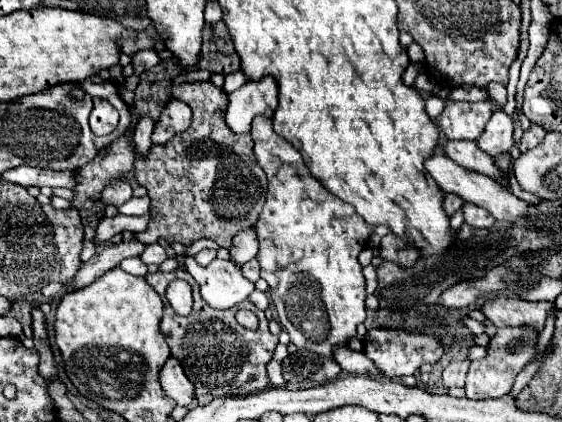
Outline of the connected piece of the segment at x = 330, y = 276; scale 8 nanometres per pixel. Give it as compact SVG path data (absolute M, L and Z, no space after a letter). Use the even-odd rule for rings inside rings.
M255 118L251 136L255 142L253 154L269 180L267 200L255 224L259 236L257 262L261 266L261 278L269 284L269 296L275 304L279 324L289 332L291 342L299 350L307 348L319 356L333 358L333 346L347 346L349 338L353 338L357 332L357 324L365 322L367 292L363 268L357 262L357 256L363 248L367 248L367 240L375 228L367 224L355 212L355 208L335 198L319 180L311 176L303 162L303 156L291 146L291 142L275 134L271 118Z

